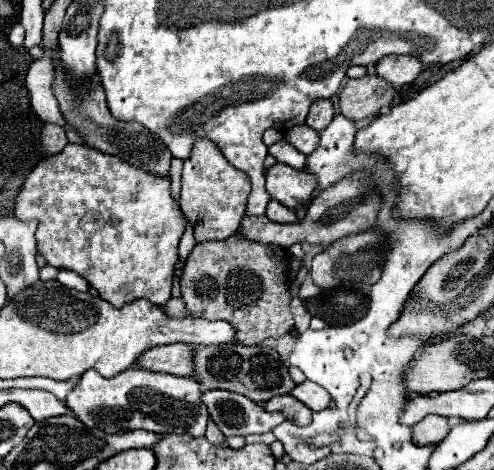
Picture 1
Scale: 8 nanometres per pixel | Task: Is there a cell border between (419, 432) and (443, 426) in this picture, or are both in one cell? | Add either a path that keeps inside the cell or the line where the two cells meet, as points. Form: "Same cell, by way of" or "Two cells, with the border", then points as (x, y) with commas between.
Same cell, by way of (431, 432)

